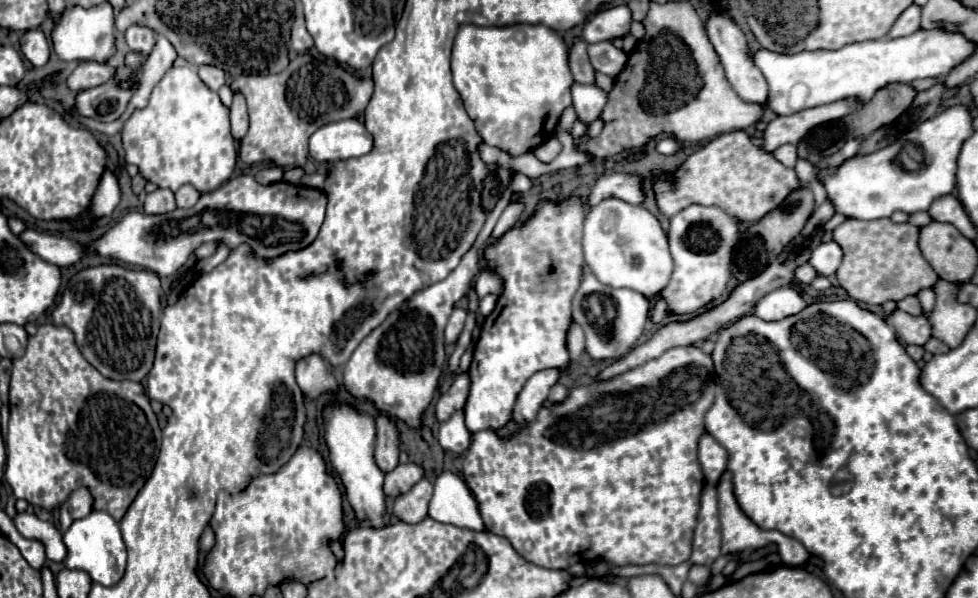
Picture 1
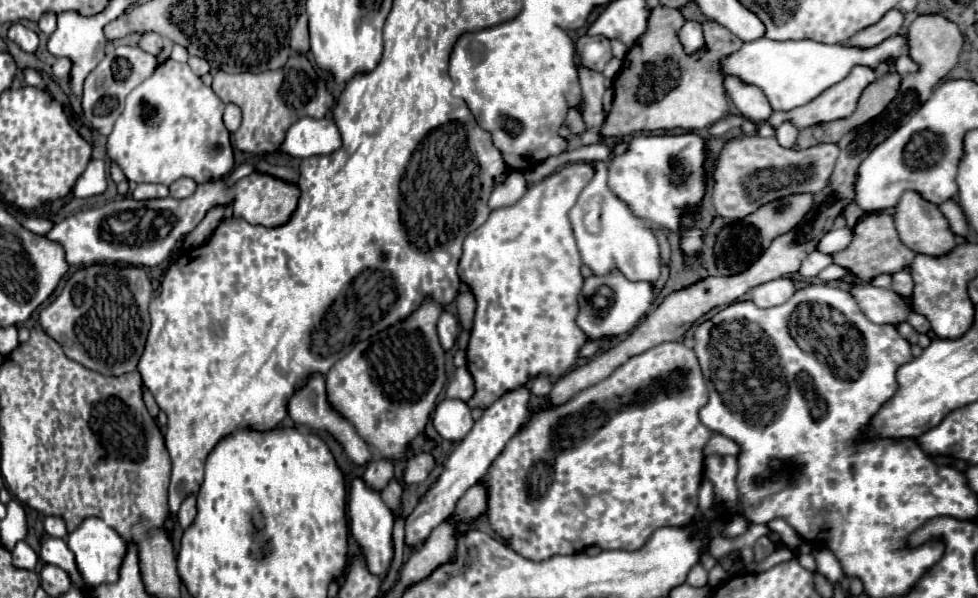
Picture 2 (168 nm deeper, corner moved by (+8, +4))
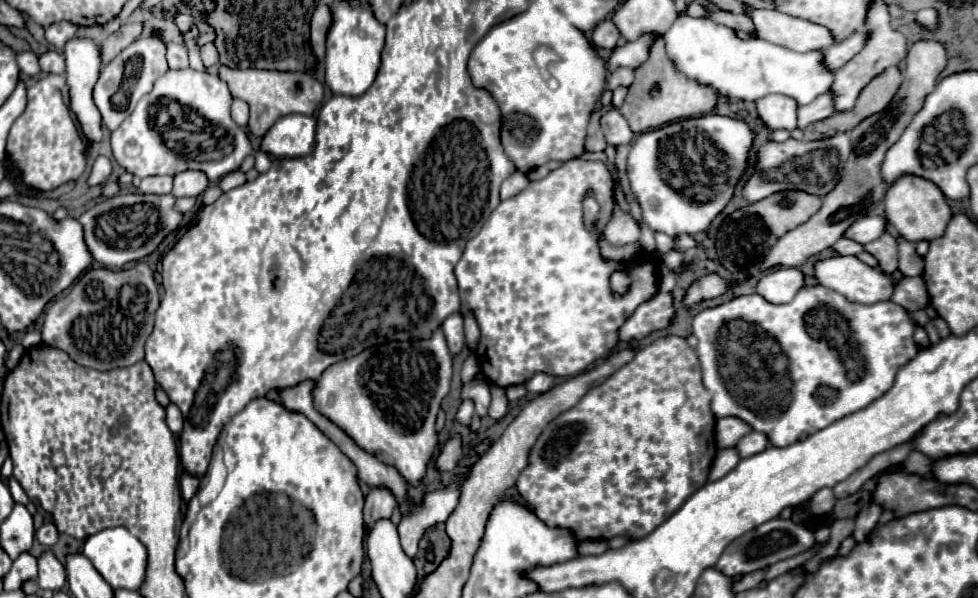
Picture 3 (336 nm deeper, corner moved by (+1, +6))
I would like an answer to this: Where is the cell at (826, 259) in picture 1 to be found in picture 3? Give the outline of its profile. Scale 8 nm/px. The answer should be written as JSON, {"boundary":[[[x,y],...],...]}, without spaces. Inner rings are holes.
{"boundary":[[[864,217],[856,221],[848,231],[844,233],[846,237],[858,241],[858,243],[870,243],[872,239],[878,239],[886,231],[886,217]]]}

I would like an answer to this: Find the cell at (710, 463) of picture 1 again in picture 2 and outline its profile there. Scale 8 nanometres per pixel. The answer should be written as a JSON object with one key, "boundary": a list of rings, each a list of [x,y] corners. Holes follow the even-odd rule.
{"boundary":[[[713,435],[707,441],[703,453],[705,453],[705,457],[711,457],[711,455],[737,455],[739,447],[737,447],[737,443],[733,443],[725,435]]]}

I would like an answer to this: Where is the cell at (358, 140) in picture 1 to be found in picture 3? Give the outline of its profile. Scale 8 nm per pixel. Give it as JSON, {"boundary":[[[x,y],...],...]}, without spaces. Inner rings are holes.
{"boundary":[[[286,115],[272,125],[272,131],[264,135],[260,151],[274,157],[302,157],[314,149],[316,119],[308,115]]]}

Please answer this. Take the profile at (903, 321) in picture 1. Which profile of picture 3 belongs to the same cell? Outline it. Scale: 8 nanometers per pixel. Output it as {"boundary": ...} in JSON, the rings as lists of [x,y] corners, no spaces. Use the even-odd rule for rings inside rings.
{"boundary":[[[832,255],[832,257],[816,261],[814,263],[814,277],[818,279],[820,285],[844,295],[852,303],[872,305],[878,301],[888,301],[894,291],[894,283],[886,273],[882,273],[880,269],[874,269],[874,267],[868,267],[866,263],[862,263],[854,255]]]}

